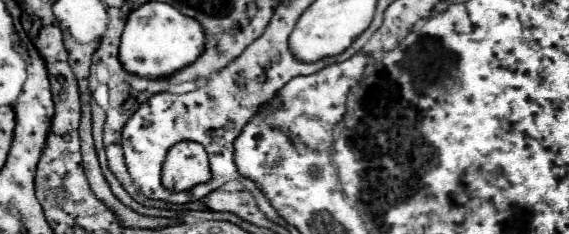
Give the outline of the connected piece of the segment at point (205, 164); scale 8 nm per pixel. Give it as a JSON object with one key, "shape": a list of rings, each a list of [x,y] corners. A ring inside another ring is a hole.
{"shape":[[[180,141],[170,147],[162,165],[162,185],[168,191],[190,191],[194,185],[207,182],[212,173],[204,147],[194,141]]]}

